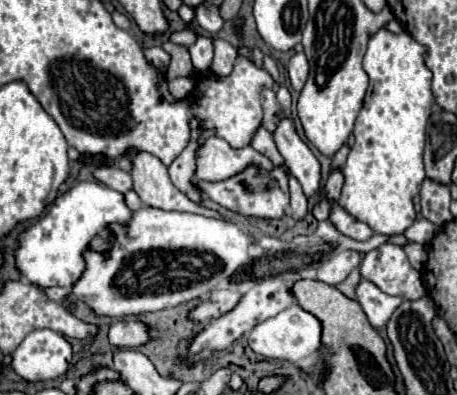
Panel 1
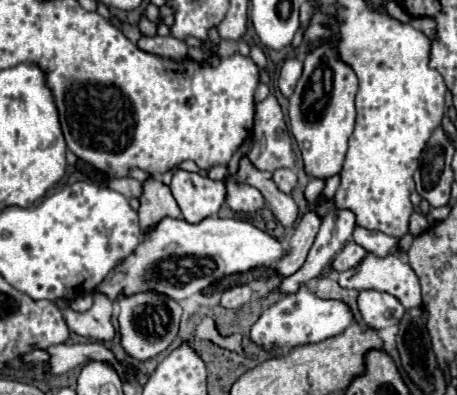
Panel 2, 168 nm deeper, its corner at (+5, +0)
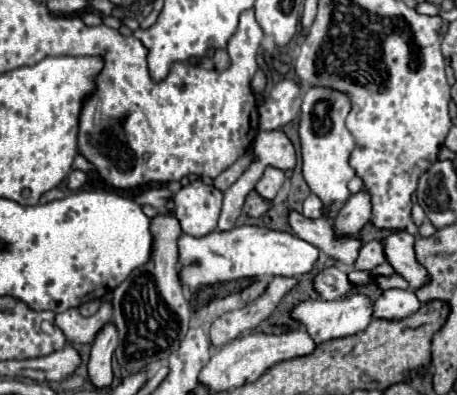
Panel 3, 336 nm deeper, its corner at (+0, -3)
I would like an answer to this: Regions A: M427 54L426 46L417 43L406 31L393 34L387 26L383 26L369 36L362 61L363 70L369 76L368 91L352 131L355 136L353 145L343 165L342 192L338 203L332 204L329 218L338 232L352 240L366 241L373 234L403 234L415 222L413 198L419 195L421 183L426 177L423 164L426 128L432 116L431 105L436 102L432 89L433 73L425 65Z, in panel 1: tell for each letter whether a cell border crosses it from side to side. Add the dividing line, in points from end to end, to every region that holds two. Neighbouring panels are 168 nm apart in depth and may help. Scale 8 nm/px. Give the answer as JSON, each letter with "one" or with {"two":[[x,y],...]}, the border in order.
{"A":{"two":[[337,203],[356,219],[364,222],[374,233]]}}

